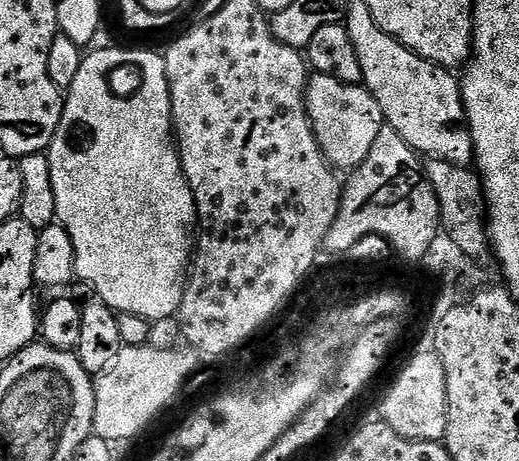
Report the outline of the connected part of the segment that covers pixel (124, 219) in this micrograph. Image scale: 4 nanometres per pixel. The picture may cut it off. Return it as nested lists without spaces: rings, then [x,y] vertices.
[[[114,46],[96,52],[88,51],[83,56],[77,78],[71,88],[66,89],[61,122],[57,134],[53,134],[51,146],[46,151],[49,158],[49,174],[53,174],[53,195],[57,198],[57,220],[69,234],[75,251],[75,275],[81,281],[88,280],[95,296],[119,314],[137,314],[141,318],[158,322],[167,320],[178,313],[183,297],[183,285],[193,259],[193,249],[197,243],[199,215],[195,205],[195,195],[183,173],[179,161],[177,141],[171,123],[171,83],[165,74],[165,62],[160,53],[134,52],[131,48]]]

